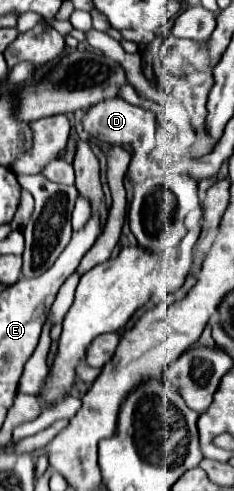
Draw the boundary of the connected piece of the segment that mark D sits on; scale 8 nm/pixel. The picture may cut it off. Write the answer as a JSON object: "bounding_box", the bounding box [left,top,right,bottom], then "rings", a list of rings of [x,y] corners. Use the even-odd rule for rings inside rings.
{"bounding_box":[82,97,156,145],"rings":[[[110,97],[104,101],[98,101],[96,105],[92,105],[84,117],[82,117],[82,127],[90,137],[96,137],[108,145],[134,145],[136,141],[140,141],[144,135],[154,135],[156,133],[156,115],[136,107],[128,101],[124,101],[122,97]]]}

